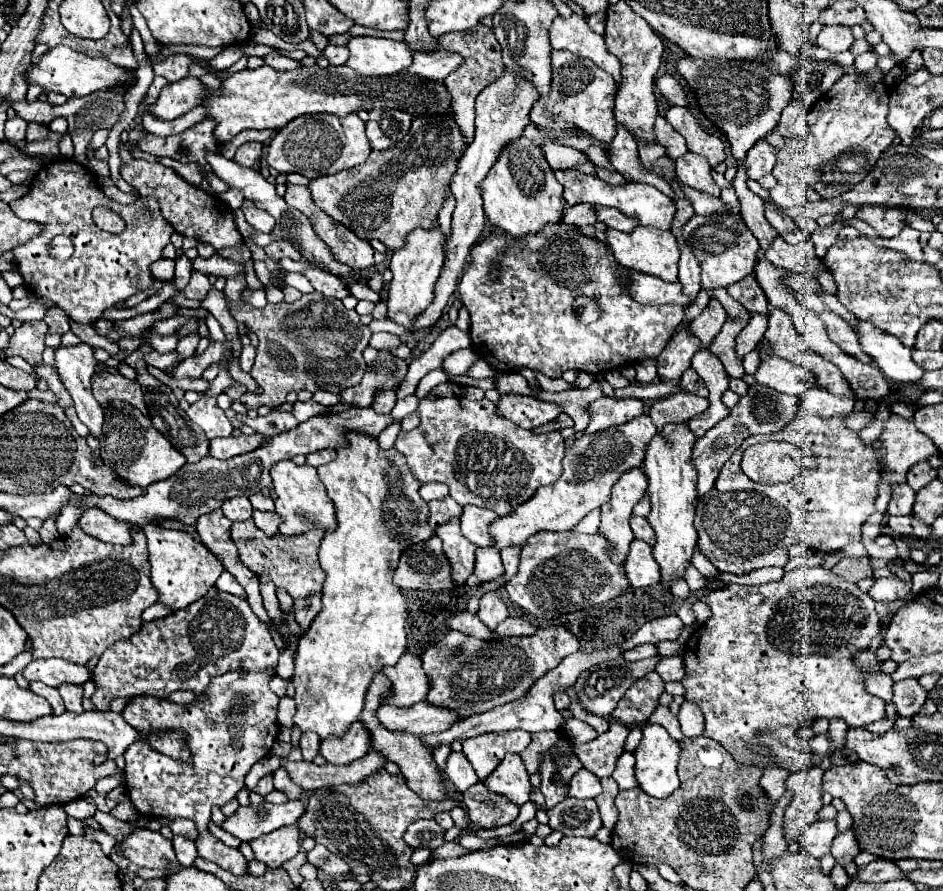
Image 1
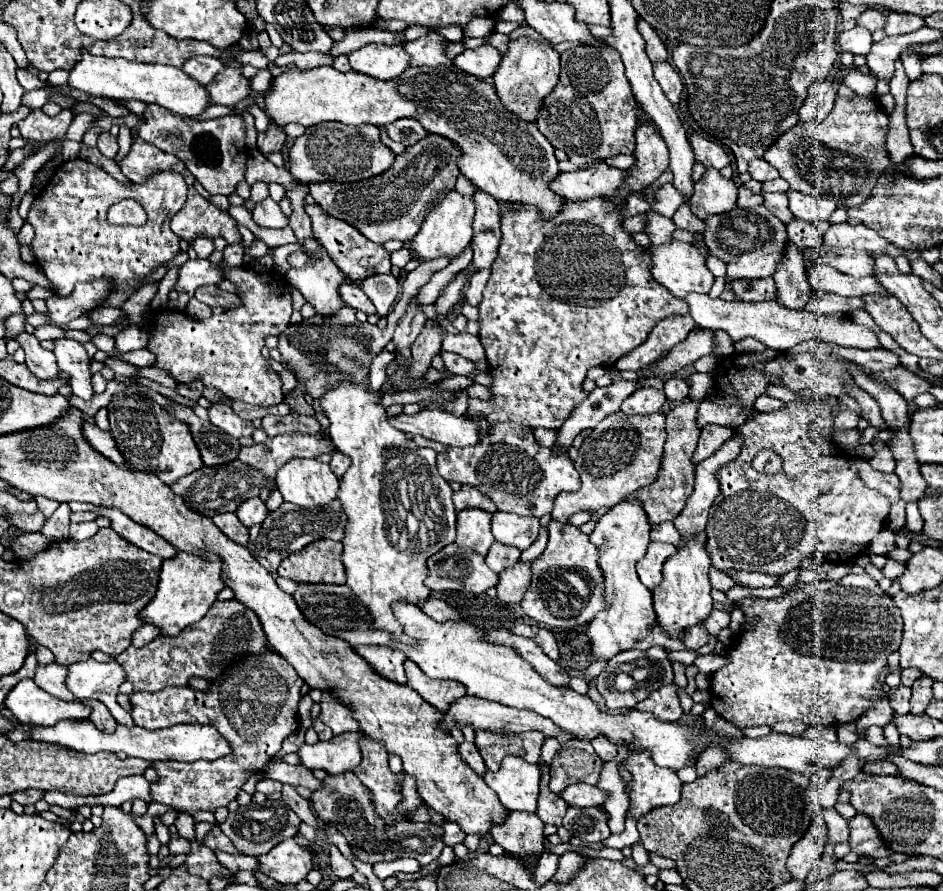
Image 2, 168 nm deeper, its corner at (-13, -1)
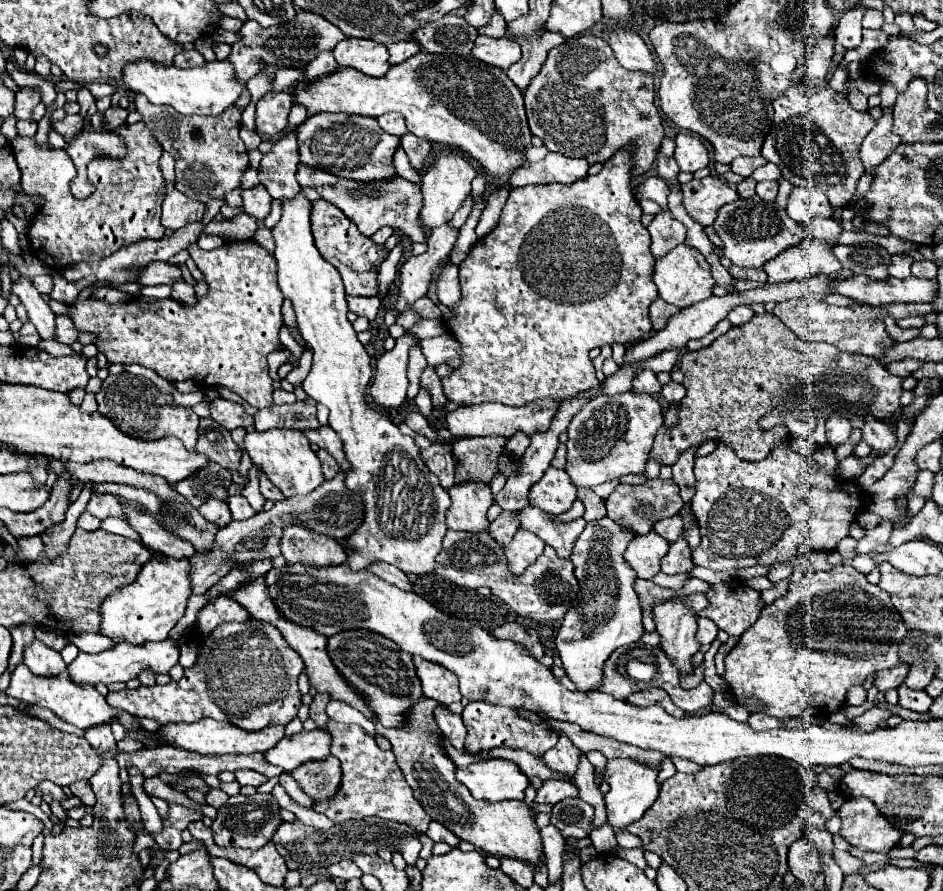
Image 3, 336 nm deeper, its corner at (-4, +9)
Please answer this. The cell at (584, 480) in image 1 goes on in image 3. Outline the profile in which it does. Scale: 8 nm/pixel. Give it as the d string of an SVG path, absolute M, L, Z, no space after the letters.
M623 392L613 396L597 396L589 400L581 412L573 416L567 426L567 474L575 486L593 488L597 484L621 478L627 474L641 474L647 456L653 448L657 428L663 424L659 402L649 394Z

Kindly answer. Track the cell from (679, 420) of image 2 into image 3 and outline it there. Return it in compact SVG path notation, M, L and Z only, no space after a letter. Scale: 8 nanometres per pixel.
M647 480L643 484L631 486L631 484L619 484L613 494L605 500L607 506L607 516L621 526L621 530L629 530L635 536L643 536L653 530L655 522L675 516L685 502L679 498L679 488L675 486L673 480Z

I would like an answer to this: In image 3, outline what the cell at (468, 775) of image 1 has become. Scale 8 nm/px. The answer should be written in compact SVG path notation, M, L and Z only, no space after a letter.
M439 704L435 708L435 722L439 726L439 730L449 738L449 742L455 746L455 748L463 748L463 742L465 742L465 726L461 722L461 716L459 714L453 714L445 704Z

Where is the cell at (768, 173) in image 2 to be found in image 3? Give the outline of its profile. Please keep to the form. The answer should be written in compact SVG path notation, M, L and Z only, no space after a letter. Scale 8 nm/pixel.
M763 156L757 158L735 158L735 162L731 162L731 170L743 178L751 176L753 170L757 170L759 166L763 166L767 160Z

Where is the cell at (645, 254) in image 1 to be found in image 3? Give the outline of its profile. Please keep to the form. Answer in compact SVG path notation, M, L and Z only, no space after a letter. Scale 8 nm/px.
M685 244L671 250L671 254L667 254L667 258L659 258L659 262L655 264L653 282L659 290L659 296L665 302L679 306L679 308L687 308L695 302L701 302L701 300L713 296L713 286L715 286L715 278L711 276L707 260L699 254L699 250L689 248Z

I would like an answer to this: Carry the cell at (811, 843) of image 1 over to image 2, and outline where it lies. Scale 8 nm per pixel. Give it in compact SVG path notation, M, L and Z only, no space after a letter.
M834 808L822 810L822 814L824 814L824 820L826 820L826 824L828 824L828 842L830 842L830 844L846 842L846 840L848 840L848 834L850 834L848 820L844 820Z

